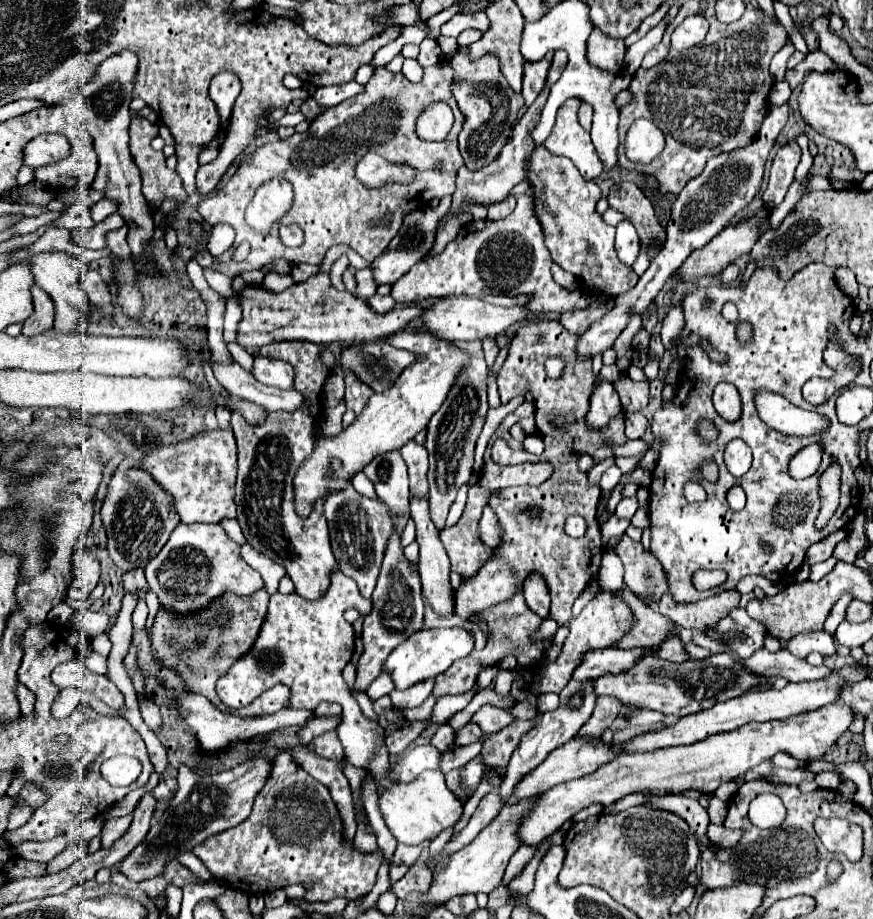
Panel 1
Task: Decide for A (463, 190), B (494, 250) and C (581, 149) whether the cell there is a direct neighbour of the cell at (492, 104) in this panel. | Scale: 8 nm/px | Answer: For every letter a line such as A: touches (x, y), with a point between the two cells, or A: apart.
A: touches (489, 162)
B: apart
C: apart

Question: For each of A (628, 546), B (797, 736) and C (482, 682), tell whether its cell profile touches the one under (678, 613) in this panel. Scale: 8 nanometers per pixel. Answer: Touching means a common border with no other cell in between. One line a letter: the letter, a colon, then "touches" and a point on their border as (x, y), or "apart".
A: touches (662, 597)
B: apart
C: apart

